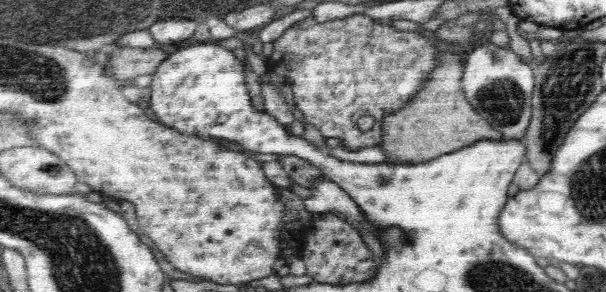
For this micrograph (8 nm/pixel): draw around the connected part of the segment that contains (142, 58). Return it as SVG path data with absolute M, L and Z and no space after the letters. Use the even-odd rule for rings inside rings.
M117 46L110 52L110 60L104 66L108 73L123 82L142 74L153 75L168 56L157 47L143 49Z

